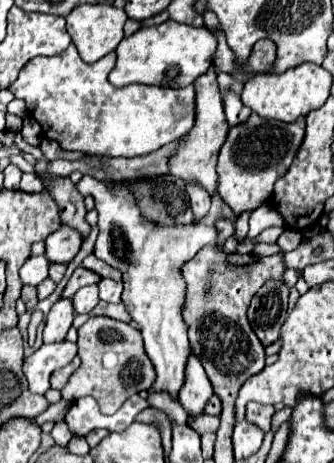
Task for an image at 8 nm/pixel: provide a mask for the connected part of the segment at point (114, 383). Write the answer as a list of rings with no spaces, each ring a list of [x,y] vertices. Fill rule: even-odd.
[[[92,316],[78,328],[78,356],[82,364],[70,376],[62,396],[66,400],[92,396],[96,398],[102,414],[114,414],[128,396],[148,390],[156,378],[156,372],[152,374],[152,362],[144,352],[140,330],[108,316]]]

